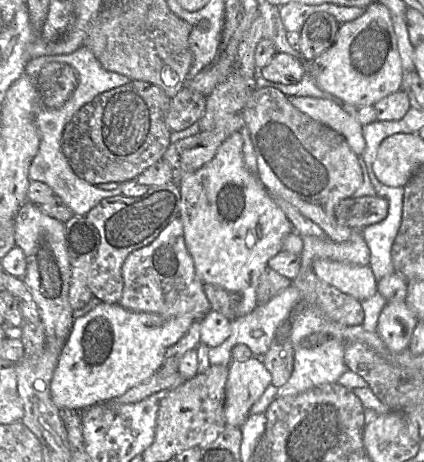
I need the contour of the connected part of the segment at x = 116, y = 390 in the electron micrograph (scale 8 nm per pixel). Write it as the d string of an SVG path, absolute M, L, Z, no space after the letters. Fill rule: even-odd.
M99 302L90 311L81 316L76 316L73 320L71 330L59 357L58 364L51 381L51 399L53 403L59 409L67 408L82 411L96 404L105 403L123 395L127 390L147 380L159 371L163 365L167 349L177 343L186 334L192 322L194 321L189 317L169 317L154 313L134 312L123 308L120 304Z

